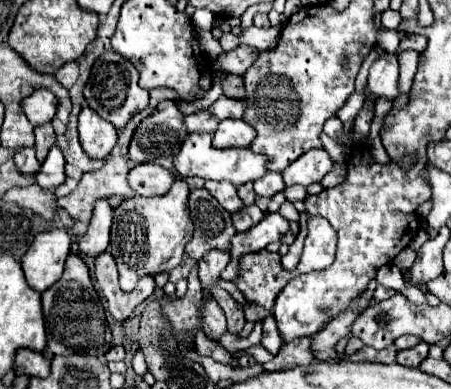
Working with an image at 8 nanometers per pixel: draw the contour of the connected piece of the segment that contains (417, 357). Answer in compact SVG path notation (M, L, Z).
M421 341L419 345L415 345L411 349L399 351L397 353L397 363L405 365L405 367L419 367L419 363L427 357L427 351L429 351L429 345Z

